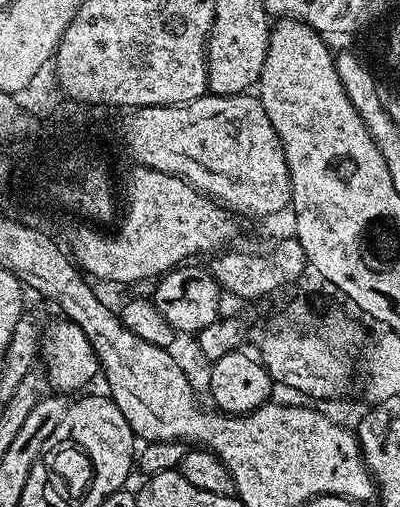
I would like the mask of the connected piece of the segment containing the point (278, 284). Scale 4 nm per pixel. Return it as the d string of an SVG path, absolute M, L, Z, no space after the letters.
M288 235L288 238L276 241L268 241L266 239L248 241L238 251L228 253L220 259L214 260L212 265L209 264L208 270L227 294L230 292L240 299L258 299L298 280L304 269L307 270L307 267L305 251L302 249L301 244L298 243L295 236Z

